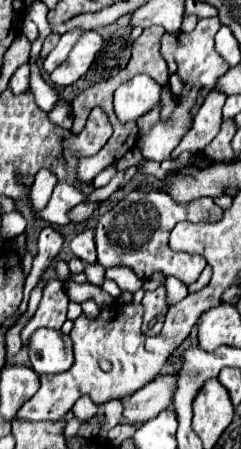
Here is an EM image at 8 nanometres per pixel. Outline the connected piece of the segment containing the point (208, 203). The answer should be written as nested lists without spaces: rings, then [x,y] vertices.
[[[132,191],[128,197],[118,201],[110,211],[106,211],[98,219],[96,227],[96,249],[98,249],[98,263],[104,267],[126,265],[136,271],[136,275],[146,281],[156,271],[162,275],[172,275],[180,279],[184,285],[192,285],[202,269],[206,267],[206,259],[202,255],[190,255],[182,251],[172,251],[168,247],[168,235],[178,221],[218,221],[222,217],[222,209],[214,203],[214,199],[198,199],[190,205],[178,205],[172,197],[162,191],[140,193]]]

